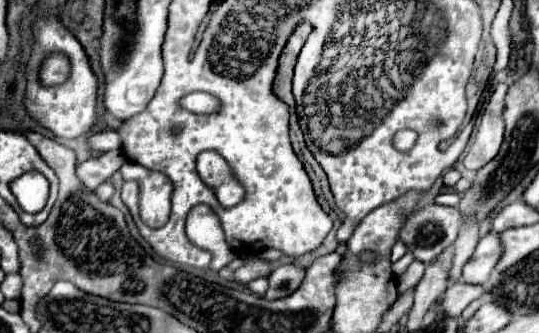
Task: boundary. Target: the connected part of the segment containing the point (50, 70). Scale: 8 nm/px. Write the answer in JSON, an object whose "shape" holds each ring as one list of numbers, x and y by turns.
{"shape":[[55,54,55,56,47,56,41,68,41,82,45,86,55,86,65,82,65,78,69,76,69,60,63,54]]}

